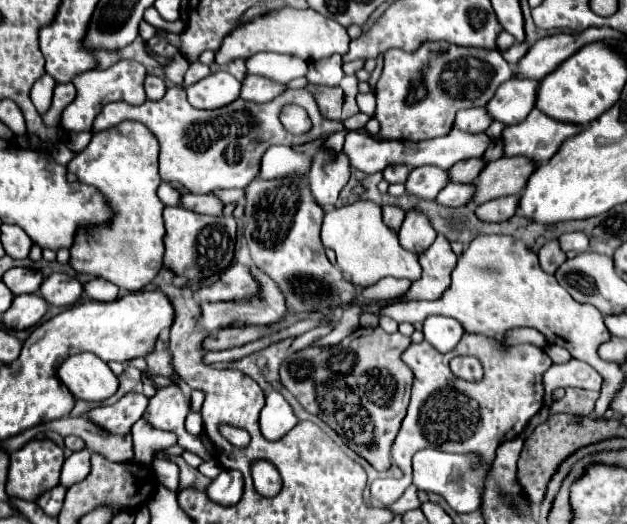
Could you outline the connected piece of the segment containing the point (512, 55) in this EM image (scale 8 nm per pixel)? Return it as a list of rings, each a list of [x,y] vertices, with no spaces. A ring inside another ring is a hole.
[[[514,43],[510,49],[500,51],[500,53],[508,61],[508,65],[514,65],[516,67],[516,63],[526,55],[526,51],[528,51],[528,43]]]

